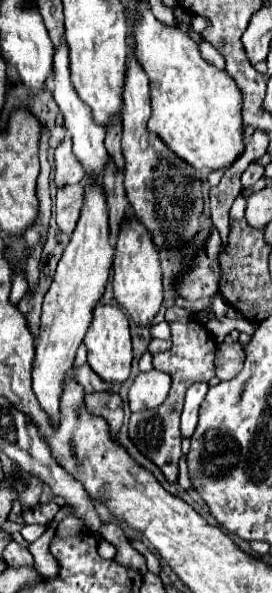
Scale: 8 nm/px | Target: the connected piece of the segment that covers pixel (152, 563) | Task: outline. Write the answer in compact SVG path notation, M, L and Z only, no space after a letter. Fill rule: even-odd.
M131 541L132 546L144 555L147 563L147 568L150 572L154 574L160 574L161 566L159 558L155 553L153 553L148 547L146 547L142 542L139 541Z

